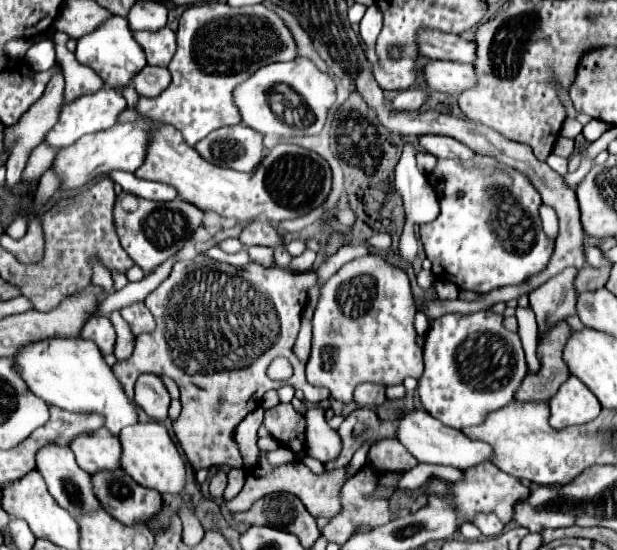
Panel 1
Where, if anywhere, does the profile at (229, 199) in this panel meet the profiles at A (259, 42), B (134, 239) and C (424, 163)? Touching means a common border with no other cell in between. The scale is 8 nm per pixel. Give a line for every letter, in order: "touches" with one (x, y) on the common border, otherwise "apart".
A: touches (177, 130)
B: touches (192, 203)
C: apart

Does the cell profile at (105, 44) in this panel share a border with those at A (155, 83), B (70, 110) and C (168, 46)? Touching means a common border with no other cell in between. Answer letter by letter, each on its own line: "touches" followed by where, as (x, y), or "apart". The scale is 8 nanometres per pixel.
A: touches (137, 73)
B: touches (113, 89)
C: touches (140, 46)

